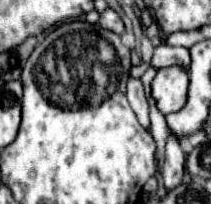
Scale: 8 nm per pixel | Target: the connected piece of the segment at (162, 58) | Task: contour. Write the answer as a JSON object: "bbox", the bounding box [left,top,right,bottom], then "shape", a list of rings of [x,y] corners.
{"bbox":[151,44,189,68],"shape":[[[159,44],[153,52],[151,58],[151,66],[153,68],[167,68],[167,66],[183,66],[189,68],[189,50],[187,48],[177,48],[177,46],[169,46],[169,44]]]}

